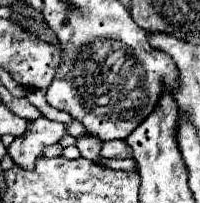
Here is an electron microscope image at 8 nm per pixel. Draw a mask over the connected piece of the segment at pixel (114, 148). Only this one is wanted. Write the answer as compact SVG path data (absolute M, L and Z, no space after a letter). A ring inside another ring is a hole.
M106 141L106 143L102 143L100 157L126 159L126 157L130 157L130 147L126 145L126 141Z

